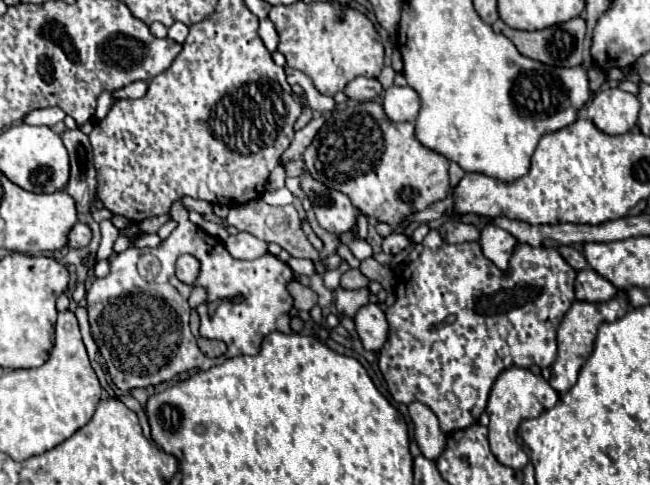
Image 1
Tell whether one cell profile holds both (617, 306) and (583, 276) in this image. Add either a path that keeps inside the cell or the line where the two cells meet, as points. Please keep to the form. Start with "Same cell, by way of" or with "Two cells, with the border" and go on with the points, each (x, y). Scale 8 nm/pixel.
Two cells, with the border (575, 300), (589, 301), (590, 303), (601, 303), (604, 301), (609, 301), (610, 299), (612, 299), (612, 297), (615, 297), (618, 294), (619, 290)

